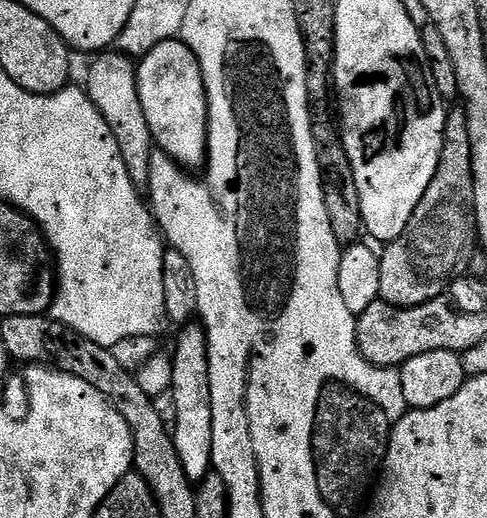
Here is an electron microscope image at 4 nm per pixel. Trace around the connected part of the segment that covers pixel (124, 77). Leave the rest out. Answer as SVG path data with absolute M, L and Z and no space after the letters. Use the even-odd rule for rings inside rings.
M115 50L100 53L94 60L85 82L86 92L111 126L133 184L138 188L146 187L150 180L150 162L155 151L155 141L139 100L136 65L130 57Z

